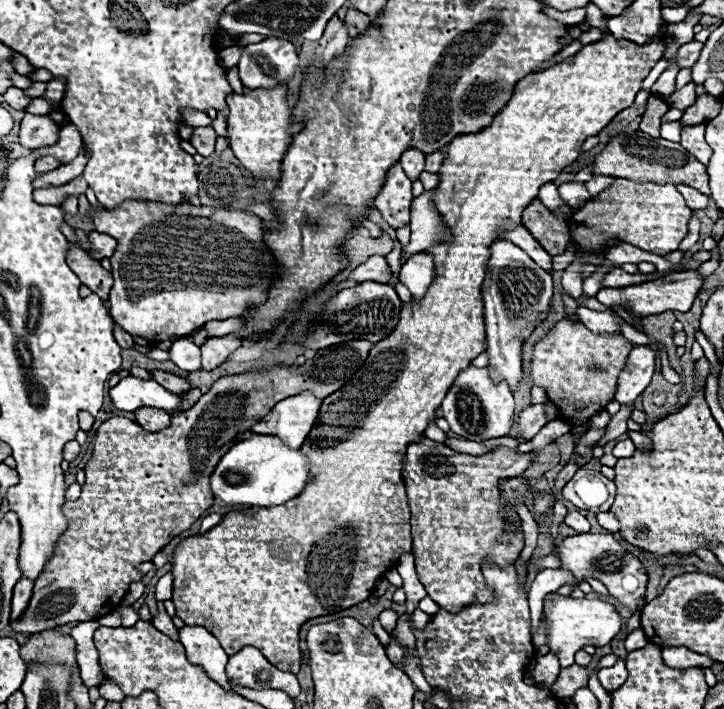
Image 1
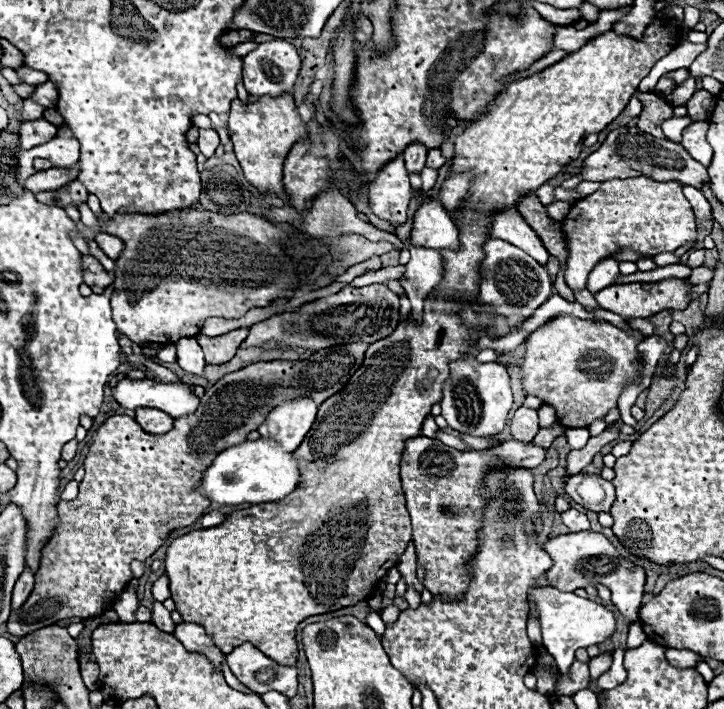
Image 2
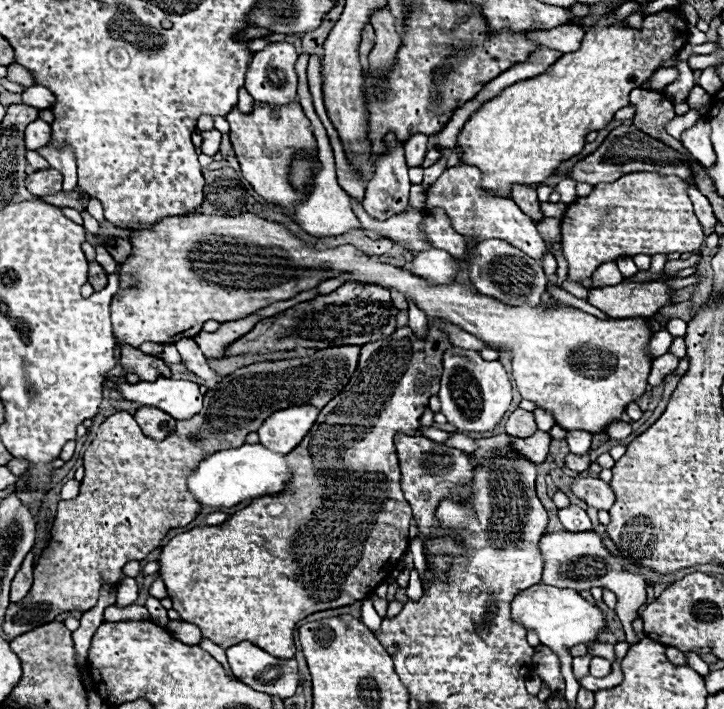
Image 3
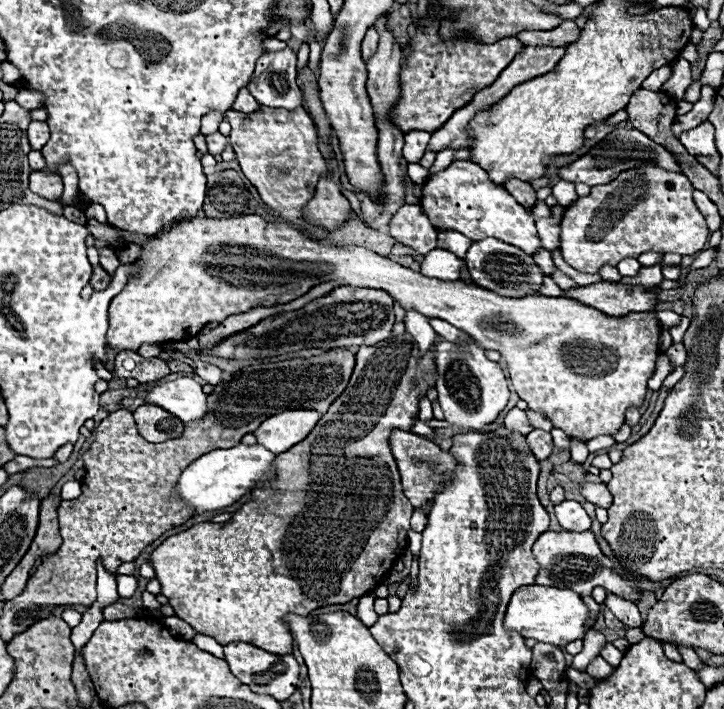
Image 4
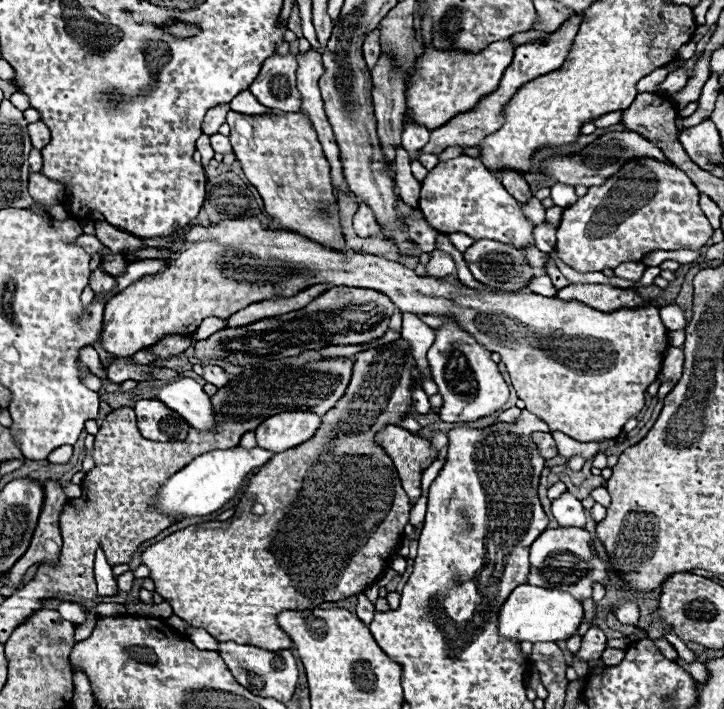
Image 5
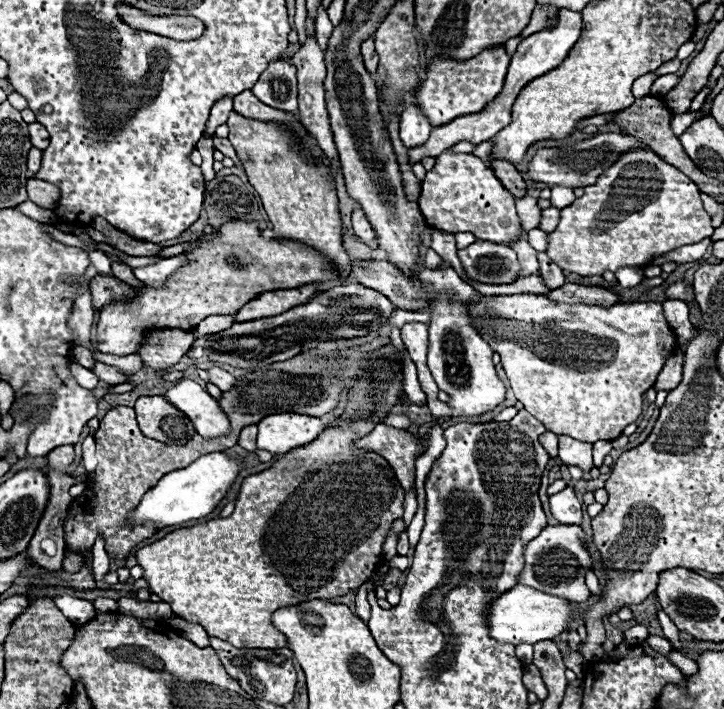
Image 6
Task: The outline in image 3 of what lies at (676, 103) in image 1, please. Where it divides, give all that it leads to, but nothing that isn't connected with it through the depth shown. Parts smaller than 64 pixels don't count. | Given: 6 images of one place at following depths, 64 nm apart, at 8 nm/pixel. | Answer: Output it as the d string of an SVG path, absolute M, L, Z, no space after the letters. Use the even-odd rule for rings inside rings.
M678 62L676 64L678 72L680 72L680 80L674 80L670 82L666 88L664 88L664 96L668 100L672 100L674 104L680 104L680 102L686 102L686 96L688 92L696 85L694 76L692 76L692 70L686 62Z

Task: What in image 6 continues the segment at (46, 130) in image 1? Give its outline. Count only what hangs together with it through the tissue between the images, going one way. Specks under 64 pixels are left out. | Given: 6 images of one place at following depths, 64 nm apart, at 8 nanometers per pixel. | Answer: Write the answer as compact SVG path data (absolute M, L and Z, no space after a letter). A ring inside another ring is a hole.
M38 122L30 124L30 140L32 140L32 146L36 146L38 150L44 150L48 146L48 132L44 126L40 126Z

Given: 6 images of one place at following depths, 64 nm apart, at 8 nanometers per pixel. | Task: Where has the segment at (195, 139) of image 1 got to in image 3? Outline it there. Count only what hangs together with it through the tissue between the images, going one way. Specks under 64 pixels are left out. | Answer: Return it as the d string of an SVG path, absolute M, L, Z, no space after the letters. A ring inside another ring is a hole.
M212 130L212 132L208 132L208 134L202 134L202 140L204 140L204 144L202 144L202 152L204 152L204 154L214 156L214 154L220 150L222 136L220 136L218 130Z

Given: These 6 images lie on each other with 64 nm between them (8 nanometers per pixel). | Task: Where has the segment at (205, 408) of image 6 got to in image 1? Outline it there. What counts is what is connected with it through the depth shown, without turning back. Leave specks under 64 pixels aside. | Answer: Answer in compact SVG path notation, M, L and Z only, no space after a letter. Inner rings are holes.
M128 376L122 378L114 388L110 388L110 398L118 410L126 410L126 412L134 412L142 406L154 406L172 412L180 408L184 396L166 390L154 380L140 380Z

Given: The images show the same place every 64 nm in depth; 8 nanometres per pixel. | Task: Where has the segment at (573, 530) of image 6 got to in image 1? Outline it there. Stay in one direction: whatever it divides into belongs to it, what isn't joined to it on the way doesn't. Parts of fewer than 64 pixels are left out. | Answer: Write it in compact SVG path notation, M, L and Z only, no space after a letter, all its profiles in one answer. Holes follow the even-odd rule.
M586 532L586 534L568 536L562 542L554 544L552 554L556 554L560 558L560 568L572 572L572 576L576 578L574 584L560 586L556 590L558 594L572 594L572 590L576 586L580 586L580 582L584 582L586 578L596 578L608 588L610 596L614 596L620 602L620 606L630 608L632 612L638 610L638 600L644 594L646 584L648 584L648 572L640 564L638 558L624 554L624 548L610 534L590 534L590 532Z

